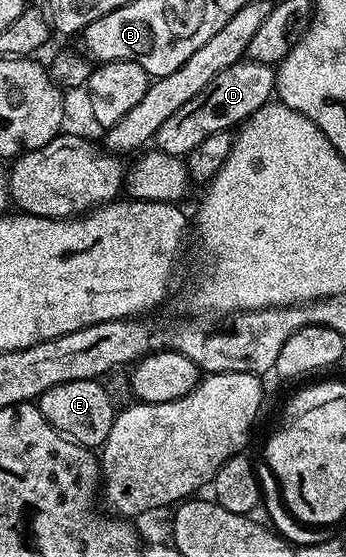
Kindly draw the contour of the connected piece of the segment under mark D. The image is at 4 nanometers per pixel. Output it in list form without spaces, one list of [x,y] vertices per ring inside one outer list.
[[[249,59],[221,70],[196,97],[190,98],[162,123],[154,136],[154,147],[165,154],[186,158],[194,148],[201,146],[201,142],[205,142],[205,138],[209,138],[209,134],[242,125],[276,95],[275,74],[272,65]]]

